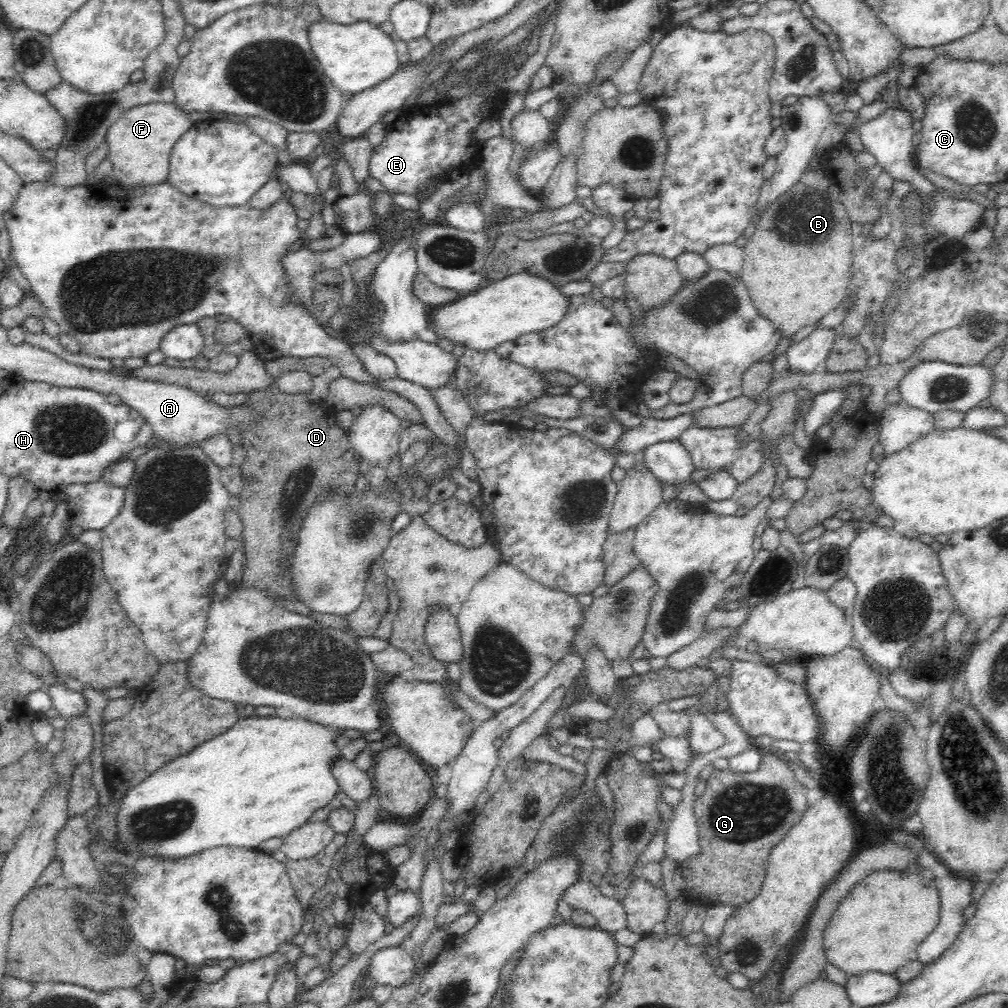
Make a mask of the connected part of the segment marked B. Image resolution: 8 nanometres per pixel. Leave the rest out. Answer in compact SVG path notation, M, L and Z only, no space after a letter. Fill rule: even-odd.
M799 181L794 185L786 194L780 195L780 197L775 201L769 204L765 209L762 220L754 232L754 236L748 240L748 243L743 248L744 252L744 262L742 266L742 271L740 279L742 283L748 288L749 295L753 300L754 306L758 311L758 314L762 317L768 319L770 323L774 324L774 328L778 329L778 332L781 334L781 338L790 339L800 328L808 326L808 324L816 324L818 320L822 317L825 317L826 314L836 310L840 303L847 296L849 291L849 283L851 282L851 259L853 257L853 248L856 244L856 239L852 236L851 232L851 219L846 213L845 207L840 202L835 202L828 197L826 191L819 191L806 184Z

